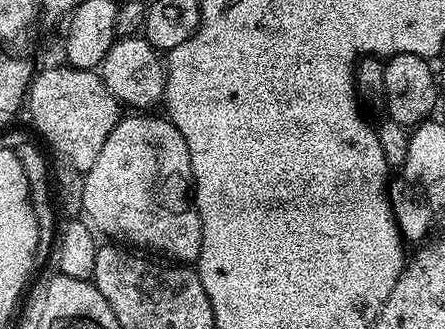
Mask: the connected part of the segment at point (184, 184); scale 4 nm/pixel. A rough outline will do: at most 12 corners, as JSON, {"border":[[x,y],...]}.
{"border":[[122,118],[84,175],[110,239],[195,262],[191,156],[169,118]]}

